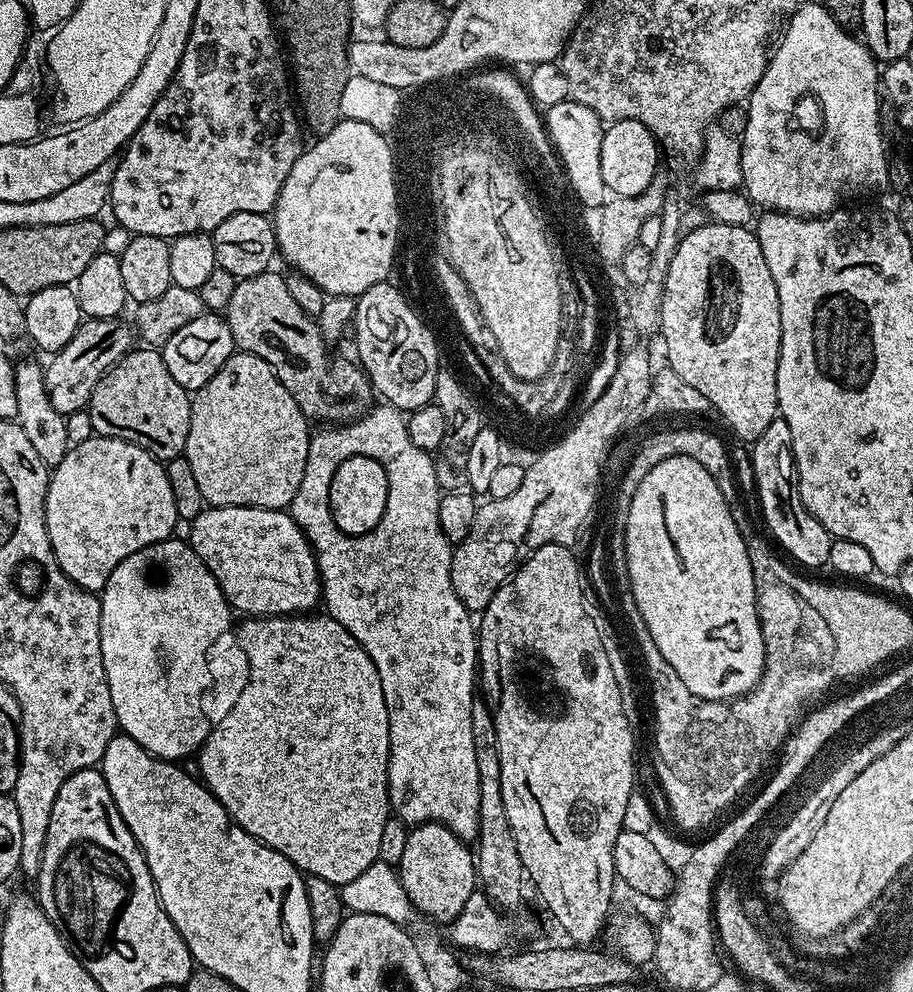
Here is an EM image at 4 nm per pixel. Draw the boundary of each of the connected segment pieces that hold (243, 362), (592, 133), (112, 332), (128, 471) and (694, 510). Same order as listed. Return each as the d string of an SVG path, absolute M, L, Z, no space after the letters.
M233 351L232 357L224 363L222 370L218 370L218 374L214 374L214 378L210 378L210 382L206 382L206 386L202 386L196 391L191 397L191 402L190 430L186 434L182 455L188 459L190 466L194 470L194 479L198 481L198 487L202 490L202 498L205 505L214 508L246 506L247 508L287 509L292 503L294 494L298 494L298 486L302 486L302 474L306 474L306 454L308 453L308 442L310 439L308 427L310 427L310 421L308 417L302 414L298 402L294 402L290 390L286 390L286 386L282 386L282 382L276 376L275 368L271 368L265 360L258 358L253 352Z
M569 98L558 102L558 106L550 106L546 109L546 127L548 138L559 155L563 173L571 190L573 188L576 191L577 198L586 207L592 210L599 209L606 199L600 165L600 143L604 137L605 125L600 117L594 114L594 110Z
M120 318L114 320L85 319L80 329L74 334L74 338L70 338L70 342L66 342L66 346L62 346L62 350L51 357L49 360L52 361L43 369L50 402L53 403L54 409L65 418L74 415L75 412L85 411L96 383L127 352L133 351L133 325L123 324L122 321L123 319Z
M95 434L86 442L71 445L62 462L51 469L44 513L50 546L58 566L79 588L97 594L108 585L118 562L146 546L169 539L178 519L165 465L136 444Z
M671 456L666 462L658 462L654 470L641 475L638 486L634 490L633 501L630 502L629 517L625 524L625 552L626 565L629 571L629 590L637 603L638 613L642 616L659 653L670 666L674 666L674 674L678 674L685 684L686 692L697 695L698 698L708 700L735 700L737 696L744 696L760 680L764 673L766 661L764 658L764 639L762 626L756 609L756 583L754 582L755 568L744 541L744 532L734 522L732 504L718 490L718 482L706 470L704 464L694 462L694 458L685 456Z

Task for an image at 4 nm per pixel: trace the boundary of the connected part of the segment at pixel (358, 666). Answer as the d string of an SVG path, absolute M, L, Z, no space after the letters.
M293 614L290 616L266 616L248 618L238 628L242 650L248 655L248 684L242 690L241 697L234 708L222 722L218 722L206 738L198 753L200 760L199 779L222 802L222 806L230 814L230 818L246 834L258 838L266 846L278 850L295 868L309 876L317 876L337 886L346 882L354 882L366 866L381 859L380 847L384 844L384 831L390 820L388 803L388 751L390 750L390 722L386 710L386 698L382 694L382 682L378 678L378 670L374 662L370 662L370 654L349 634L336 619L327 614Z

